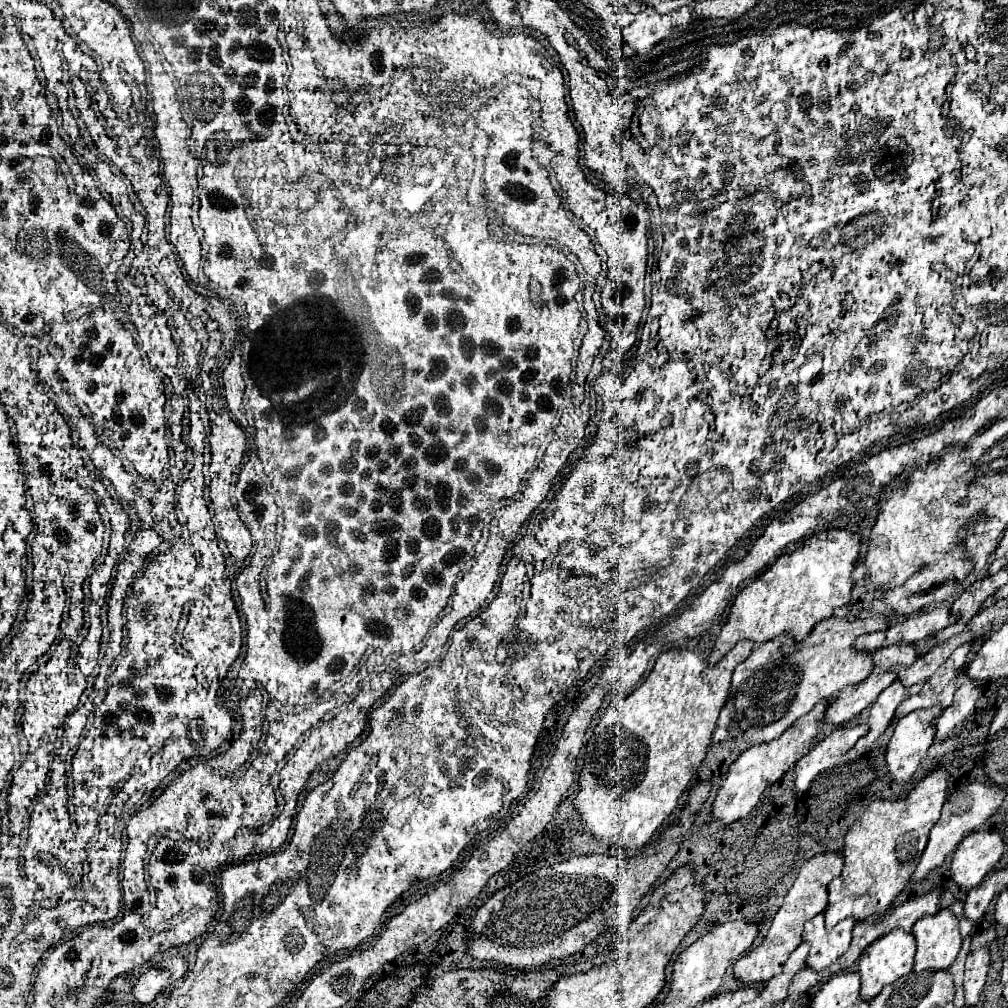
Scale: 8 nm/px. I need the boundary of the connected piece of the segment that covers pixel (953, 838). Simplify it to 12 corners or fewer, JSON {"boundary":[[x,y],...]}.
{"boundary":[[956,786],[910,882],[924,880],[1002,804],[1002,786]]}

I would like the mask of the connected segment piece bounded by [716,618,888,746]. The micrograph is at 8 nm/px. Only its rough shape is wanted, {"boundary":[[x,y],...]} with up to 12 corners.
{"boundary":[[828,618],[756,646],[716,726],[748,746],[872,672],[858,636],[884,618]]}

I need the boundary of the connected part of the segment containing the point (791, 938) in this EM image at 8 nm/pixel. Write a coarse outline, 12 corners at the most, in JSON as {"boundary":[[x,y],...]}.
{"boundary":[[838,852],[800,868],[762,944],[734,964],[734,978],[764,984],[802,942],[804,922],[828,904]]}

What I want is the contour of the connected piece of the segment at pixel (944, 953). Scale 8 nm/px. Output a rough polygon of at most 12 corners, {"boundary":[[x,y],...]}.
{"boundary":[[946,908],[918,920],[914,972],[948,970],[962,946]]}

